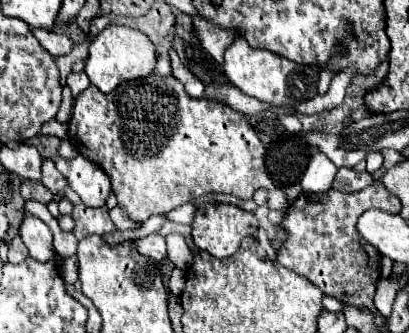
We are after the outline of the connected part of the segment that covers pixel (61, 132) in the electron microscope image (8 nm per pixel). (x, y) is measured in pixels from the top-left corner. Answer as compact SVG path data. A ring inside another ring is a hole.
M51 119L51 121L43 123L41 135L57 135L59 139L65 139L65 137L67 137L67 125L63 125L63 123Z

